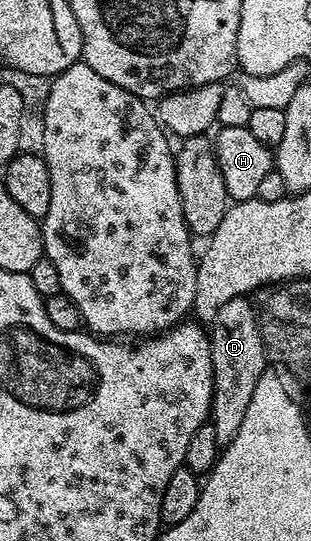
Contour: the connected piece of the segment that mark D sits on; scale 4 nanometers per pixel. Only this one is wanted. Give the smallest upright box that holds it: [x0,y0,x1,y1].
[208,296,268,444]

